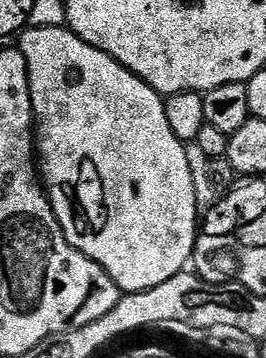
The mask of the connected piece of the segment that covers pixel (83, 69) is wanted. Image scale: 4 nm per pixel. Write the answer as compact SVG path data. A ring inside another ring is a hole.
M26 26L19 35L19 46L23 57L27 57L27 73L31 85L31 105L35 120L35 151L39 156L39 175L53 207L55 217L63 229L69 244L91 261L95 261L112 277L115 285L125 293L136 293L155 289L163 281L182 274L199 247L199 210L196 203L195 184L192 181L191 168L187 163L185 144L175 133L171 133L171 124L167 121L165 99L151 89L135 73L131 73L121 63L116 63L107 53L87 45L75 32L64 27Z

